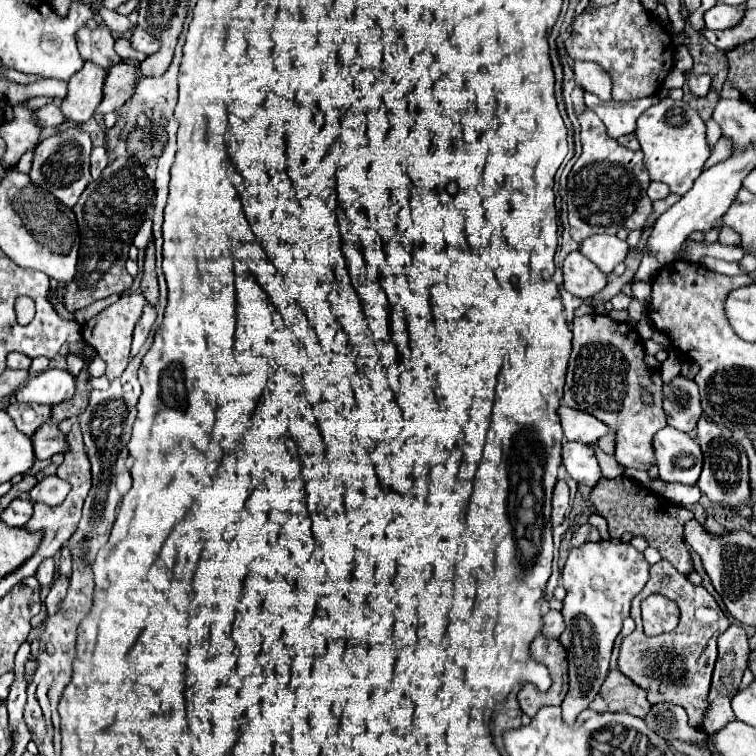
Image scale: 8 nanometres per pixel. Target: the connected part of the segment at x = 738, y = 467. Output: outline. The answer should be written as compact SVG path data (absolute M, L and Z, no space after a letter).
M701 419L697 423L697 441L703 451L703 471L697 481L697 487L717 505L723 507L741 507L749 505L749 461L741 445L731 439L731 431L725 427L717 427L715 423Z

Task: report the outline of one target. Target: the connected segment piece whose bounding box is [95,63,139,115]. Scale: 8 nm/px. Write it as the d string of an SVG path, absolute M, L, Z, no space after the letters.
M121 63L109 69L103 85L103 101L95 113L111 113L121 109L121 105L133 93L133 81L137 79L137 67L133 63Z

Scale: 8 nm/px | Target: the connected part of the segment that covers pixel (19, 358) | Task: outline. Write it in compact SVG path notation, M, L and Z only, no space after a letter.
M9 353L7 355L9 369L29 369L29 365L31 365L31 357L27 357L23 353Z

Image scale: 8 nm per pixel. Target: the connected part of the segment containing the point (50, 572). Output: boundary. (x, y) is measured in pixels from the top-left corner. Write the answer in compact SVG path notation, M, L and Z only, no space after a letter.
M45 559L45 561L39 565L35 577L37 577L37 581L39 581L41 585L51 585L53 579L55 579L55 563L53 563L53 559Z

